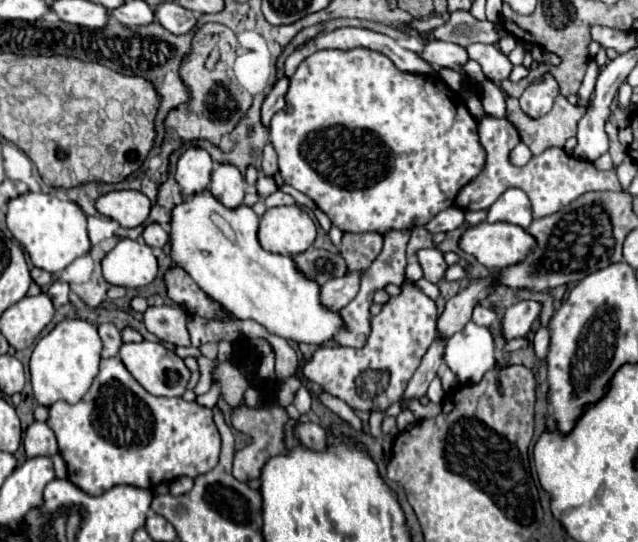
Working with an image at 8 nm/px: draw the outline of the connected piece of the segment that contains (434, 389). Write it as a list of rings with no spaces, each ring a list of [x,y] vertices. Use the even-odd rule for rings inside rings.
[[[440,378],[432,380],[432,384],[430,384],[426,396],[428,396],[430,402],[442,402],[442,398],[444,398],[444,390],[442,390],[442,384],[440,384]]]

